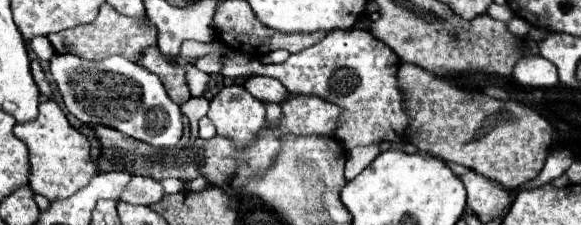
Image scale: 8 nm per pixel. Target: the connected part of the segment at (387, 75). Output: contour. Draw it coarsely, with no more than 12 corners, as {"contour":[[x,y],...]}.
{"contour":[[334,29],[280,65],[228,53],[222,75],[272,77],[344,111],[348,151],[402,143],[398,55]]}

